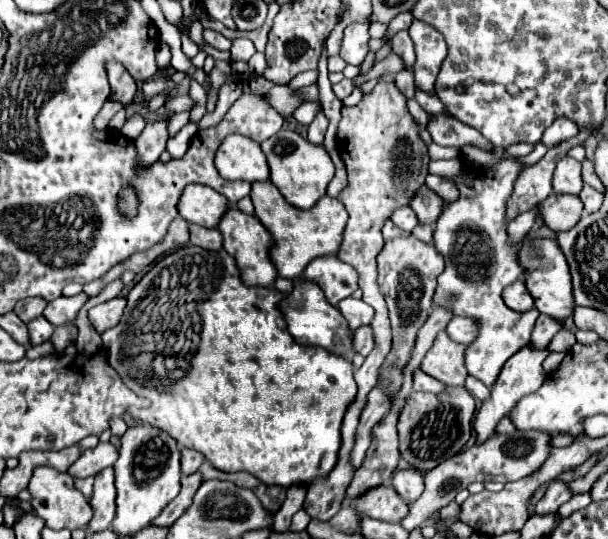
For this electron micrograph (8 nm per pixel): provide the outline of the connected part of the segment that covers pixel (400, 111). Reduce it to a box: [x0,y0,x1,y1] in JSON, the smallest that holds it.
[304,75,430,521]

